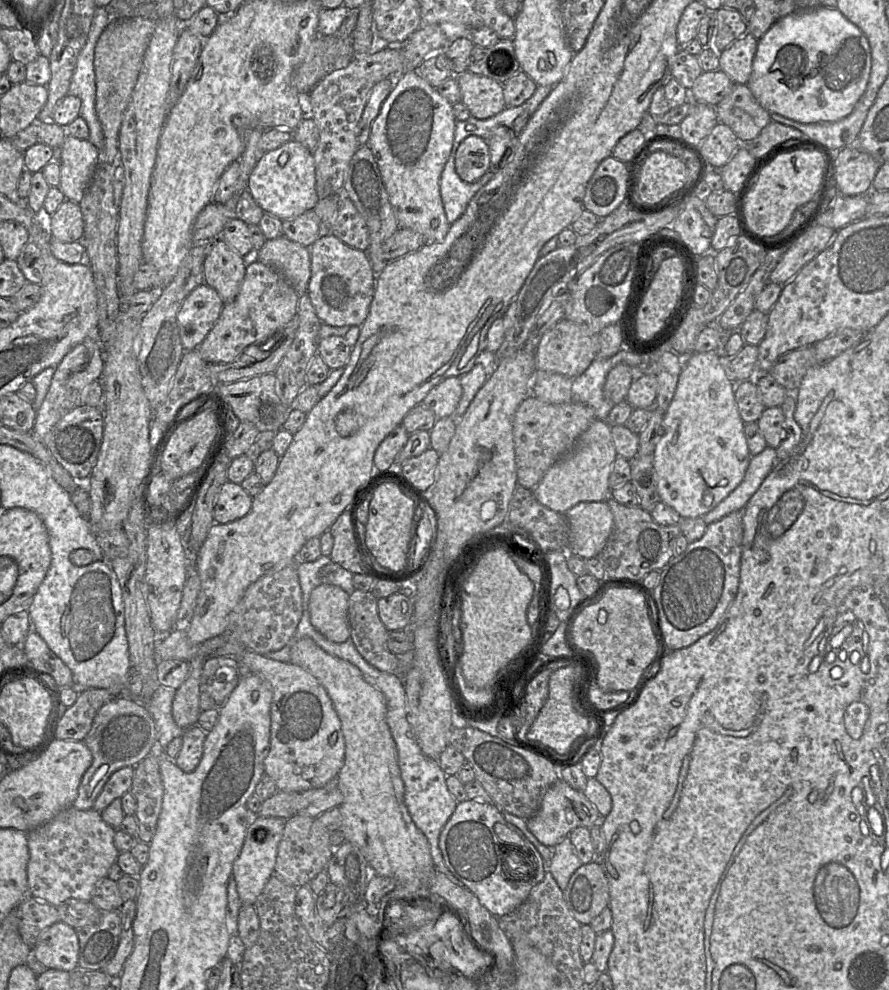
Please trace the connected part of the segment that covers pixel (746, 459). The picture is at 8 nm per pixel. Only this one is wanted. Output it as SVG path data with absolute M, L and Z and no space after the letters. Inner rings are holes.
M717 352L691 353L684 358L684 367L680 374L678 385L668 410L664 414L663 434L654 451L655 481L658 494L663 503L679 513L682 518L698 518L712 511L722 500L734 491L743 480L752 455L750 454L745 436L746 423L742 420L735 400L735 385L728 372L728 364Z

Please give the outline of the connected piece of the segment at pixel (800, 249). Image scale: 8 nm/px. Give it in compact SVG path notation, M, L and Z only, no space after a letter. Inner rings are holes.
M815 224L788 247L769 276L769 282L788 283L833 240L837 230Z

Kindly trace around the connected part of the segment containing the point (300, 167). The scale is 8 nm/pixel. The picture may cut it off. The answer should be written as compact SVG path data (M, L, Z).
M292 138L279 148L264 153L250 173L247 190L265 213L281 220L313 210L319 197L312 152Z

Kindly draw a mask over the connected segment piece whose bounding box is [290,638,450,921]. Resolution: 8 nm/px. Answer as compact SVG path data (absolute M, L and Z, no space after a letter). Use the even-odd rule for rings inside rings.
M310 638L294 639L290 655L290 663L304 669L323 685L341 721L345 760L337 776L343 794L339 830L345 841L358 847L372 873L391 878L395 883L394 889L378 904L378 911L385 912L387 921L396 912L420 904L450 909L442 899L430 893L437 871L429 842L414 824L404 802L404 784L397 747L386 721L384 695L364 679L356 666L329 655Z

